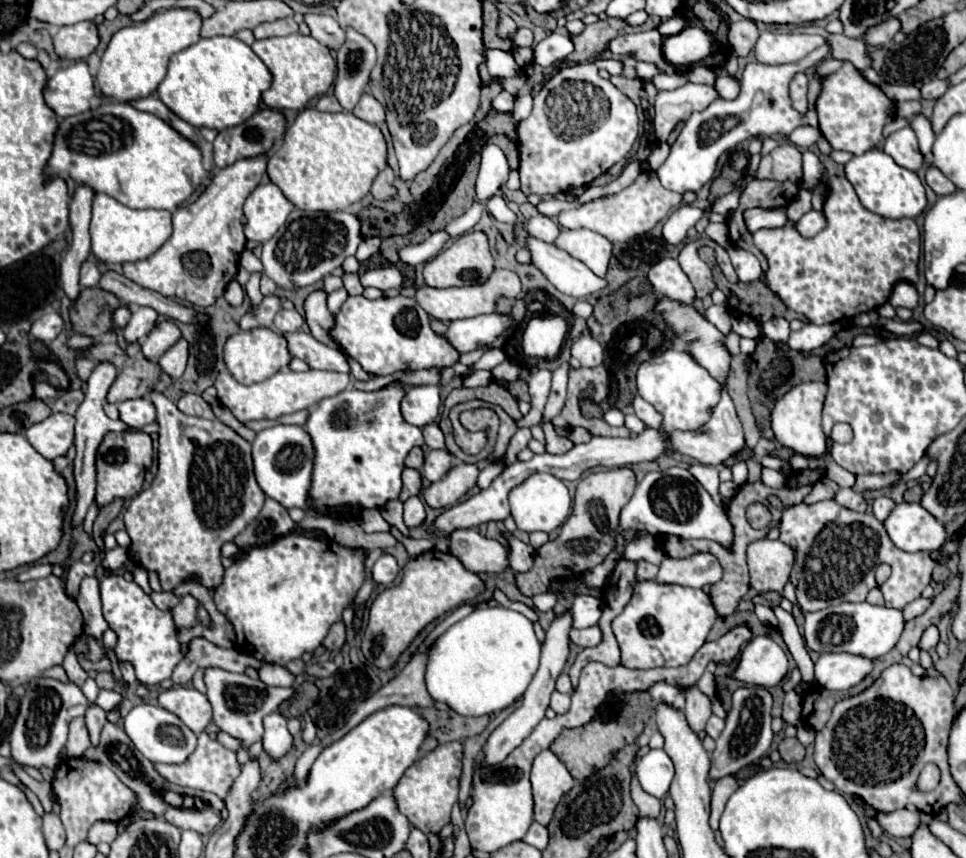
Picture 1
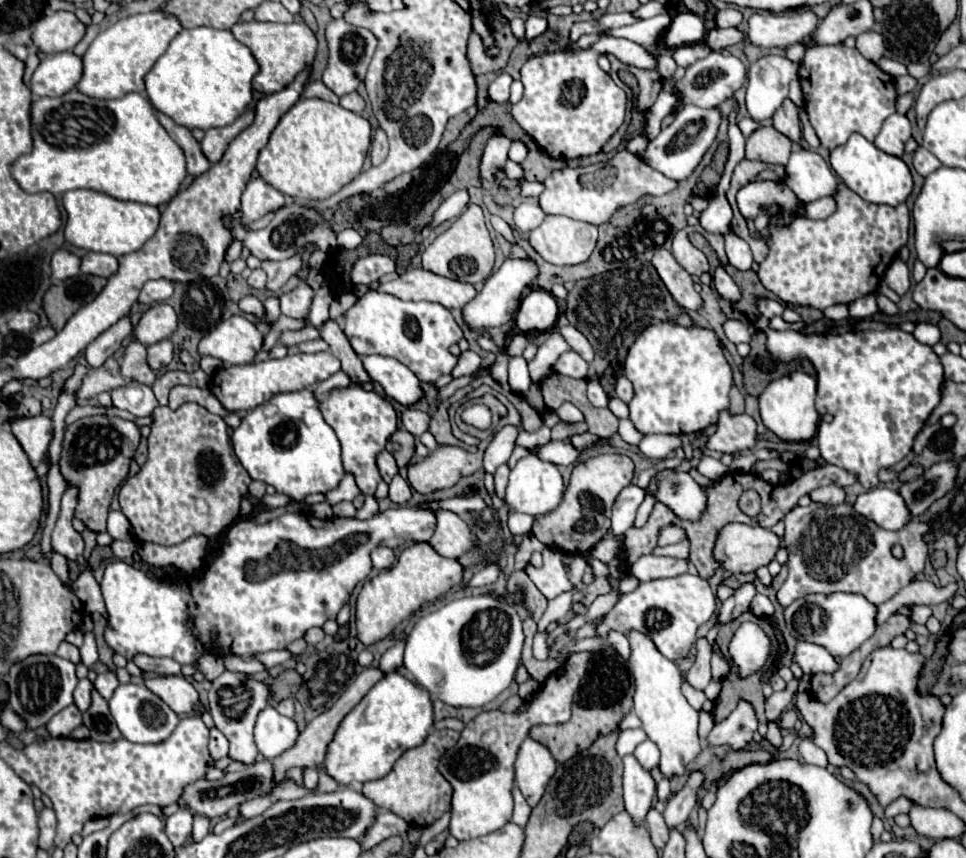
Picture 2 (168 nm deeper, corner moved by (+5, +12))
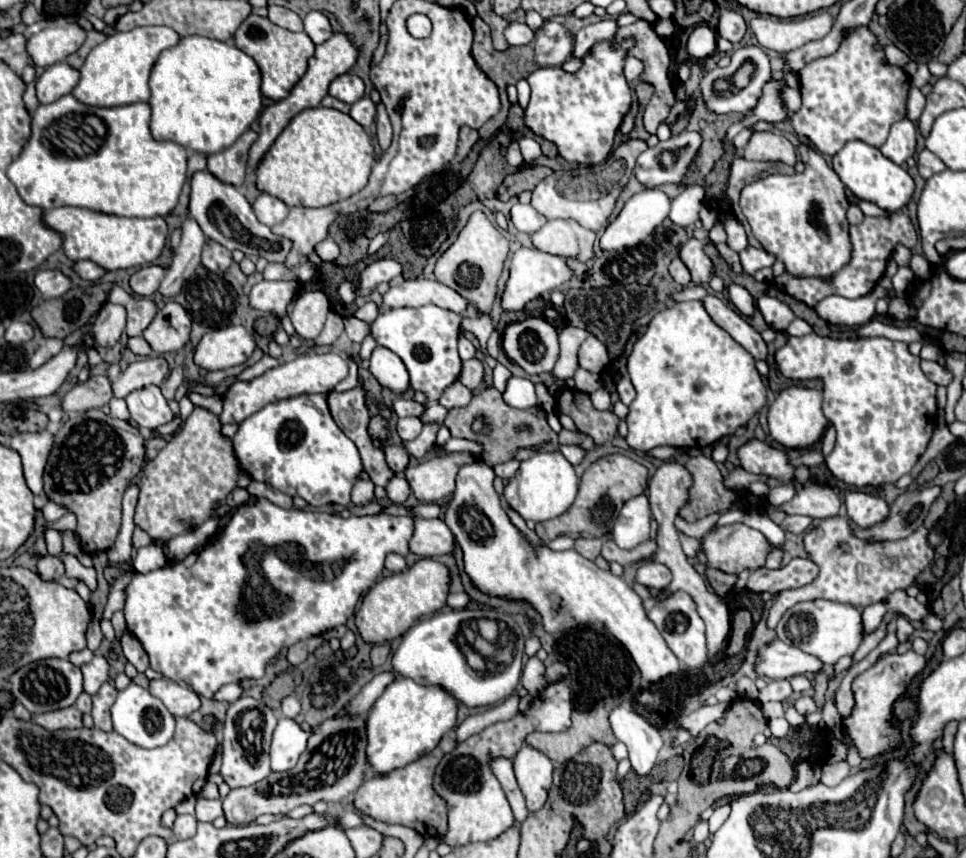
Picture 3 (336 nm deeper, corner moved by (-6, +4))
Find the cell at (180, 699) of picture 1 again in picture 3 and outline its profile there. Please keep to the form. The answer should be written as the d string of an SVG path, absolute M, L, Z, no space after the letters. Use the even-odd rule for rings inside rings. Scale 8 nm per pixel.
M166 678L152 680L150 682L150 694L160 698L164 702L164 706L174 716L180 716L180 718L186 718L200 708L200 698L194 690L190 690L186 686L180 686L172 680L166 680Z

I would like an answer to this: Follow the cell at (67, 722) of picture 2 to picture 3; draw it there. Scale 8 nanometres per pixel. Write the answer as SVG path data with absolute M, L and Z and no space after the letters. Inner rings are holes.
M70 706L64 708L62 712L46 712L46 716L34 716L34 722L40 724L42 728L54 732L54 730L74 730L82 728L82 712L78 708Z

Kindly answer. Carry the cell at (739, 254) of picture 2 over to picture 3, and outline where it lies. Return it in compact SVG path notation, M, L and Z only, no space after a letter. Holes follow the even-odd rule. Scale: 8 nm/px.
M744 248L740 252L740 262L742 262L742 270L750 276L754 276L760 268L766 268L766 266L772 266L774 264L774 256L770 256L766 250L760 250L760 248Z

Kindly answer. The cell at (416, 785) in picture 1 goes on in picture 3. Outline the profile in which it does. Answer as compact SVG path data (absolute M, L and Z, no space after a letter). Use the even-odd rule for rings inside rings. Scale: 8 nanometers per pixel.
M446 734L434 752L422 756L420 760L408 764L406 768L398 768L398 772L390 772L390 776L370 776L358 788L354 796L354 804L360 812L386 822L386 824L402 824L414 828L424 838L444 836L448 830L448 806L446 800L434 790L434 770L444 754L452 752L458 746L454 734Z

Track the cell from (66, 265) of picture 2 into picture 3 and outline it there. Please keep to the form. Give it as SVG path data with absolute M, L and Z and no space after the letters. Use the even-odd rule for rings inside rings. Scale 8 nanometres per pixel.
M40 270L34 278L34 284L44 298L58 298L70 290L72 280L60 270Z

